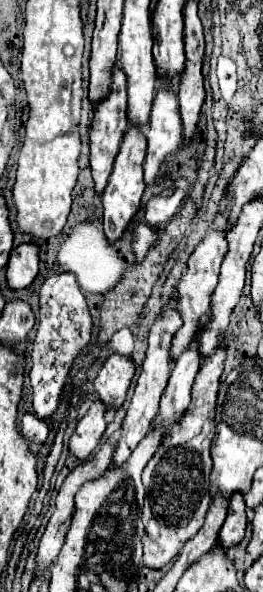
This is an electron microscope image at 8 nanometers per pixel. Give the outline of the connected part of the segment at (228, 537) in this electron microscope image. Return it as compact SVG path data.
M235 492L229 498L229 514L221 526L219 544L223 544L223 548L231 548L239 544L245 534L245 526L247 526L247 514L245 514L245 504L243 504L243 494Z

